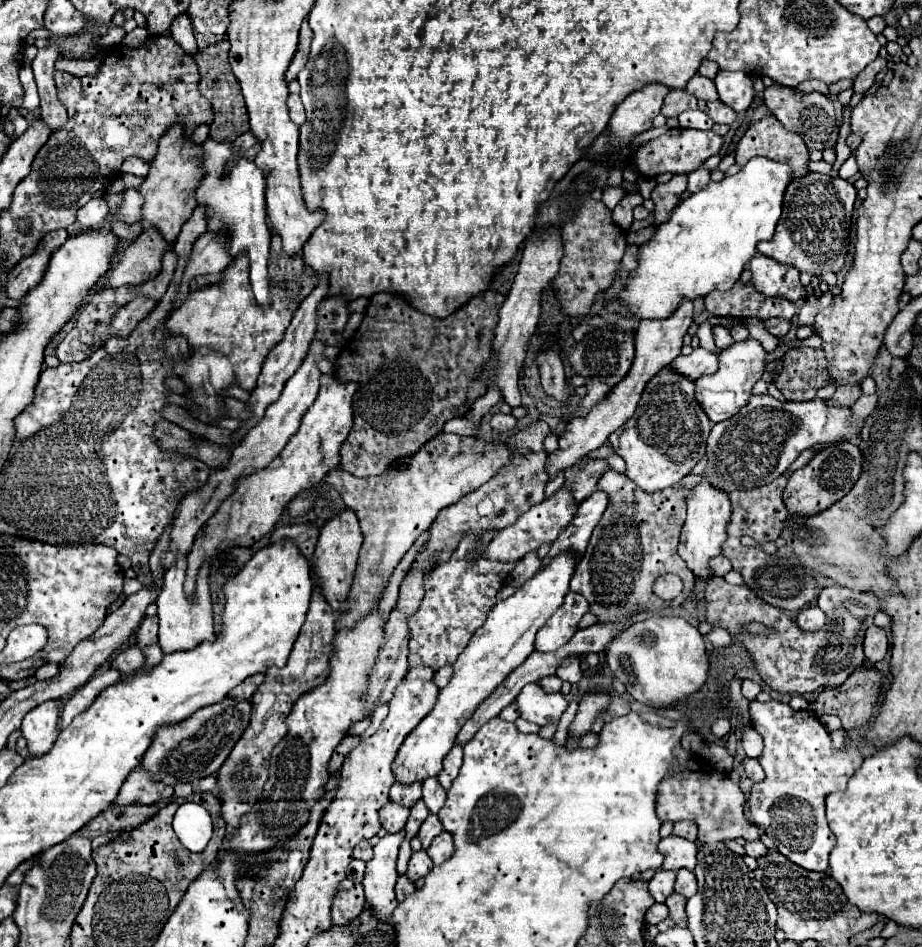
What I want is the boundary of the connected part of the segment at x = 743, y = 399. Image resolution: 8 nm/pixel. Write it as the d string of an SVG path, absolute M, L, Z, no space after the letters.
M753 338L735 342L727 350L721 350L719 354L719 370L711 376L703 376L695 380L695 398L701 404L701 408L707 412L711 422L723 422L739 412L741 406L747 404L751 396L753 384L761 378L765 372L765 360L767 360L767 350Z

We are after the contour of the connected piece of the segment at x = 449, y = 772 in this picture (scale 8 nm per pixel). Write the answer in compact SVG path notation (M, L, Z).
M455 742L453 748L451 748L451 752L443 760L443 770L439 772L439 782L441 782L443 788L449 788L451 780L459 774L461 760L463 760L463 746L459 742Z

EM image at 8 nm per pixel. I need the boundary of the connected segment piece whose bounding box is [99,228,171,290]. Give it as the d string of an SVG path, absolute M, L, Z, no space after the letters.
M145 230L111 258L111 266L103 274L103 280L99 280L99 286L115 290L125 284L137 286L153 280L161 270L161 256L169 248L171 244L167 244L157 230Z

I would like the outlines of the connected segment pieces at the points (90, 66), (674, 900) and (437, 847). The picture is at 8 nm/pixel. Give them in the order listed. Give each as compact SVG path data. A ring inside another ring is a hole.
M100 52L99 55L91 60L74 61L61 60L61 58L59 58L55 63L55 70L68 72L79 78L86 75L95 75L103 63L103 56L105 56L105 53L101 54Z
M673 892L673 894L665 900L665 904L667 904L667 908L669 908L669 918L671 918L677 926L683 926L683 928L687 928L685 902L687 902L687 900L685 900L681 894L677 894L677 892Z
M443 830L439 836L435 836L433 842L431 842L431 846L427 848L427 854L431 856L431 860L435 864L445 862L453 854L453 838L451 838L451 834L447 834Z

